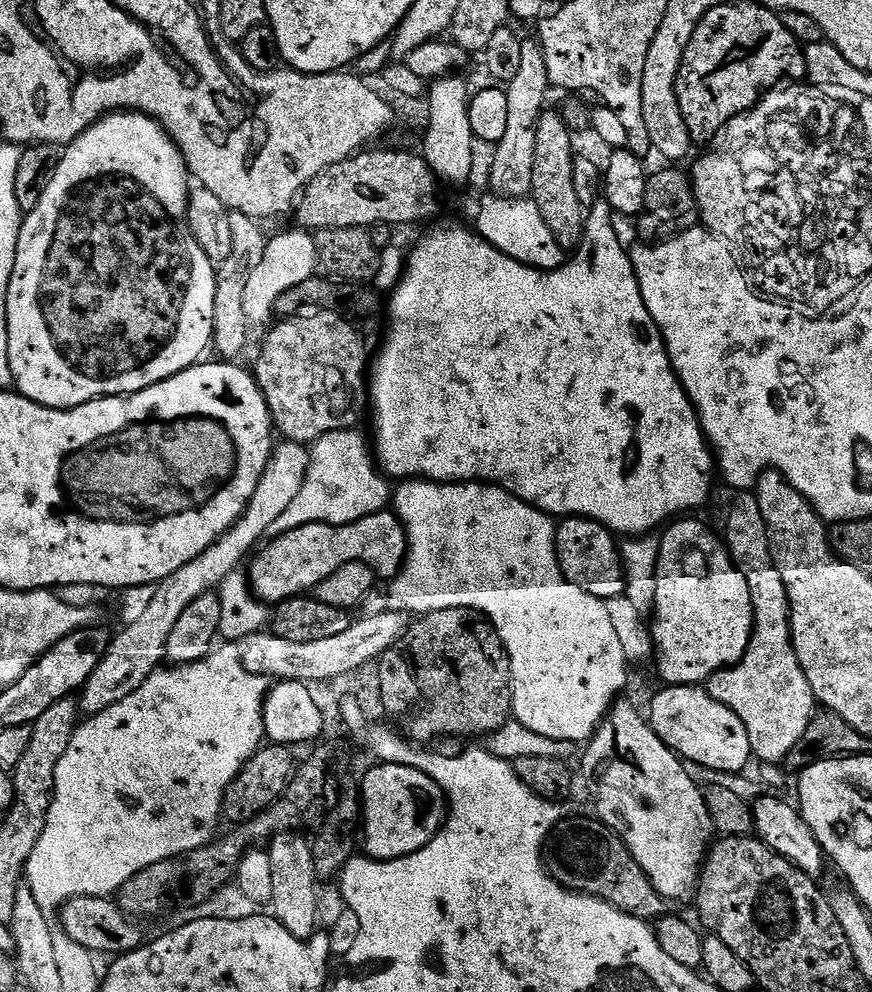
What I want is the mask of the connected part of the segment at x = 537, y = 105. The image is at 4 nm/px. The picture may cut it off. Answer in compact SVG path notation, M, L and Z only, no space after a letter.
M530 38L524 40L522 46L522 58L518 61L518 74L514 74L512 80L506 84L506 102L508 103L508 124L506 134L502 142L495 145L492 156L492 173L489 174L488 180L492 183L491 191L498 196L505 196L511 200L522 200L532 195L532 179L534 178L534 146L538 142L538 122L540 116L546 110L544 104L548 100L550 85L548 75L546 74L546 62L540 49L539 43Z

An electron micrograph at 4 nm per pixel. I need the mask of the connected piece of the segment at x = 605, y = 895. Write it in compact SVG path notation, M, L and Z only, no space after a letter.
M595 818L589 820L568 820L557 824L556 829L548 833L544 841L544 869L547 870L554 882L558 882L569 892L578 892L581 896L593 896L598 900L617 908L619 912L630 914L639 920L655 922L662 916L669 915L670 904L654 890L648 875L634 862L627 846Z

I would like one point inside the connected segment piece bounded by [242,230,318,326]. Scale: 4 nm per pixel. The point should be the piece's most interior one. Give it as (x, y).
(290, 258)

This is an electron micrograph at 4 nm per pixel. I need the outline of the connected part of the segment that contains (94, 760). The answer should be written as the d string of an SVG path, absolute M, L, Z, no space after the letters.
M237 647L219 648L211 651L200 661L164 666L152 672L150 678L146 678L146 682L142 682L142 686L138 686L138 690L130 694L130 698L122 698L122 702L110 706L110 710L102 710L102 714L87 717L77 727L70 738L70 746L66 746L66 754L62 754L52 778L52 804L48 807L46 826L42 830L42 838L38 838L38 846L34 846L34 854L30 854L26 869L26 886L34 894L42 911L55 913L55 908L63 909L69 900L78 896L111 897L119 893L120 887L130 882L130 878L134 878L138 870L146 870L146 866L154 866L154 862L181 856L198 850L203 844L212 843L217 835L216 827L222 824L222 805L226 786L237 776L238 770L245 762L263 745L265 739L263 702L270 690L267 677L250 674L242 666Z

